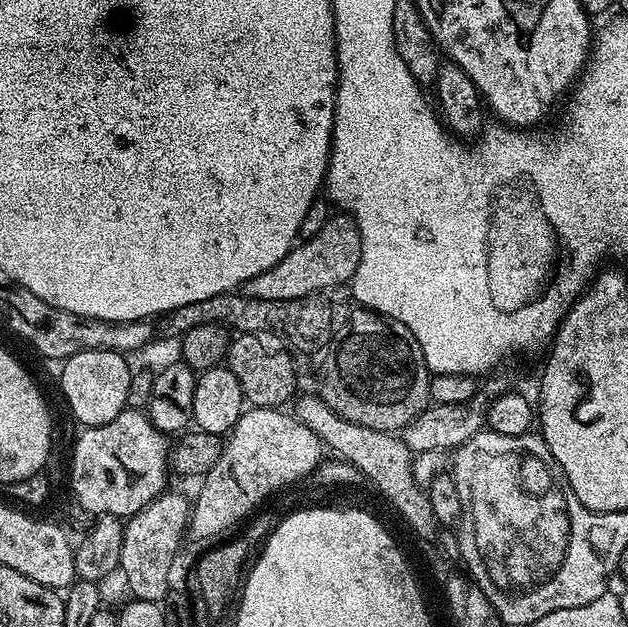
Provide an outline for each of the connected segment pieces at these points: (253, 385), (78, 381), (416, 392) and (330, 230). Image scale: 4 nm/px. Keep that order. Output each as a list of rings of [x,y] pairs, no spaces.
[[[242,332],[229,343],[226,366],[232,371],[234,378],[238,378],[249,405],[257,408],[280,408],[288,399],[291,401],[297,395],[296,364],[291,355],[293,353],[278,336]]]
[[[95,348],[79,352],[63,361],[60,372],[60,388],[64,391],[64,400],[80,426],[97,428],[128,408],[127,394],[131,384],[133,365],[127,364],[125,357],[109,348]]]
[[[356,306],[353,309],[345,320],[343,317],[335,325],[329,349],[336,350],[340,356],[332,364],[333,374],[321,374],[318,395],[334,414],[358,426],[399,433],[430,403],[430,373],[424,365],[424,356],[406,326],[370,308]]]
[[[332,214],[318,234],[301,239],[270,270],[250,278],[243,284],[243,295],[259,300],[297,300],[303,296],[327,293],[327,288],[347,285],[358,270],[362,258],[362,242],[356,221],[348,214]]]

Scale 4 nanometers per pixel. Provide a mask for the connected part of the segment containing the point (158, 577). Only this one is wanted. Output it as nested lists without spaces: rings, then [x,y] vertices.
[[[165,490],[154,497],[142,510],[127,517],[122,538],[122,554],[119,571],[124,572],[131,595],[137,600],[163,601],[170,589],[170,564],[174,552],[182,544],[188,532],[190,519],[189,501],[184,501],[176,492]]]

